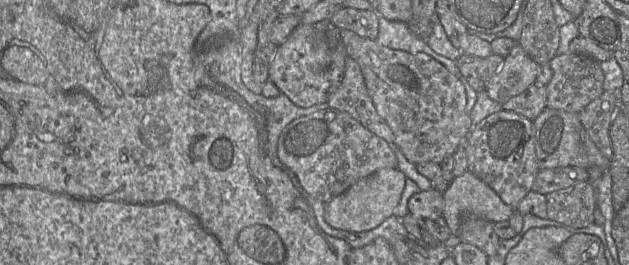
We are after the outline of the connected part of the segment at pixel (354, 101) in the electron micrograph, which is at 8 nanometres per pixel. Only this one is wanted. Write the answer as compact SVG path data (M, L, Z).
M348 55L342 82L327 103L331 108L347 112L375 135L397 146L392 129L376 110L359 64Z

